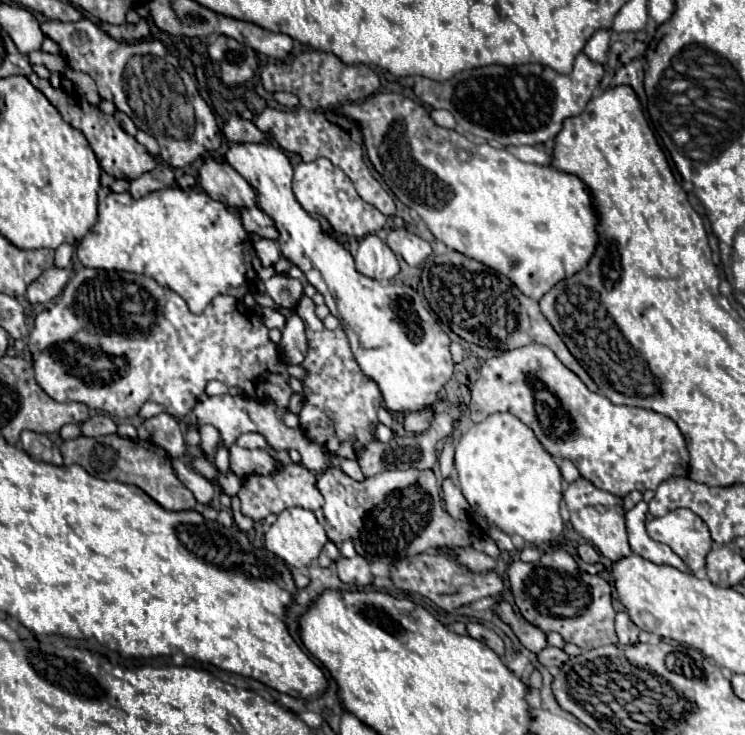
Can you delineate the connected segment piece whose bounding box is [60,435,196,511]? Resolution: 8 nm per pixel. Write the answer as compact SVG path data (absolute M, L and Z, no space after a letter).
M80 435L76 439L64 441L60 445L60 451L64 457L64 465L76 463L98 479L104 479L104 481L114 479L114 481L136 485L168 511L184 511L184 509L196 507L192 491L188 491L180 483L180 479L174 475L168 453L154 443L148 443L144 439L126 439L126 437L118 437L118 435L104 435L104 437Z

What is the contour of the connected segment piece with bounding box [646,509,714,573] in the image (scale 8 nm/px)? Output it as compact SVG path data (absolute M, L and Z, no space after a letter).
M676 509L664 517L652 519L646 523L646 531L654 541L672 547L694 573L704 569L706 555L714 545L706 523L688 509Z

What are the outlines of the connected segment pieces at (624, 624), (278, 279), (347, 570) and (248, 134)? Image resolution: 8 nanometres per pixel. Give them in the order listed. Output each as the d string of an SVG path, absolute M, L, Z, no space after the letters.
M626 613L616 615L616 635L622 645L634 645L638 641L638 633L640 629L632 623L632 619L628 619Z
M278 273L274 277L270 277L270 279L266 279L266 281L260 281L258 287L266 295L270 295L276 305L280 305L284 309L294 309L294 305L302 297L302 283L298 279L278 275Z
M356 555L352 559L340 557L336 561L336 569L338 569L338 577L344 583L350 583L350 585L370 585L372 583L368 561L360 555Z
M230 113L222 131L228 141L236 141L236 143L262 143L268 139L266 133L256 129L252 121L242 119L238 113Z

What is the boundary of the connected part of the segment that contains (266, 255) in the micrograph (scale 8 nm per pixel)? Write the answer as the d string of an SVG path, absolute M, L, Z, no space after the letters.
M260 239L254 243L254 249L258 253L262 265L274 265L282 255L280 255L280 245L274 243L274 241L268 241L268 239Z

